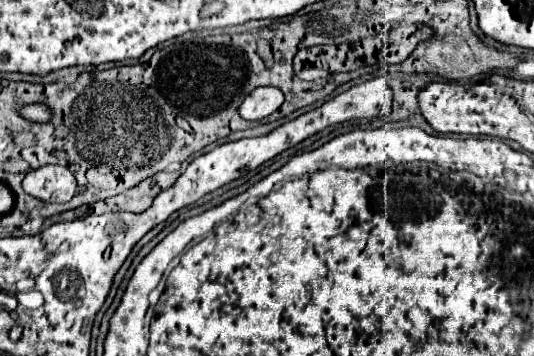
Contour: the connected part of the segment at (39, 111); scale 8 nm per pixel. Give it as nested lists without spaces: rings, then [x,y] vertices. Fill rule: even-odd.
[[[26,105],[22,111],[22,117],[30,119],[30,121],[48,121],[50,119],[50,111],[44,105]]]

